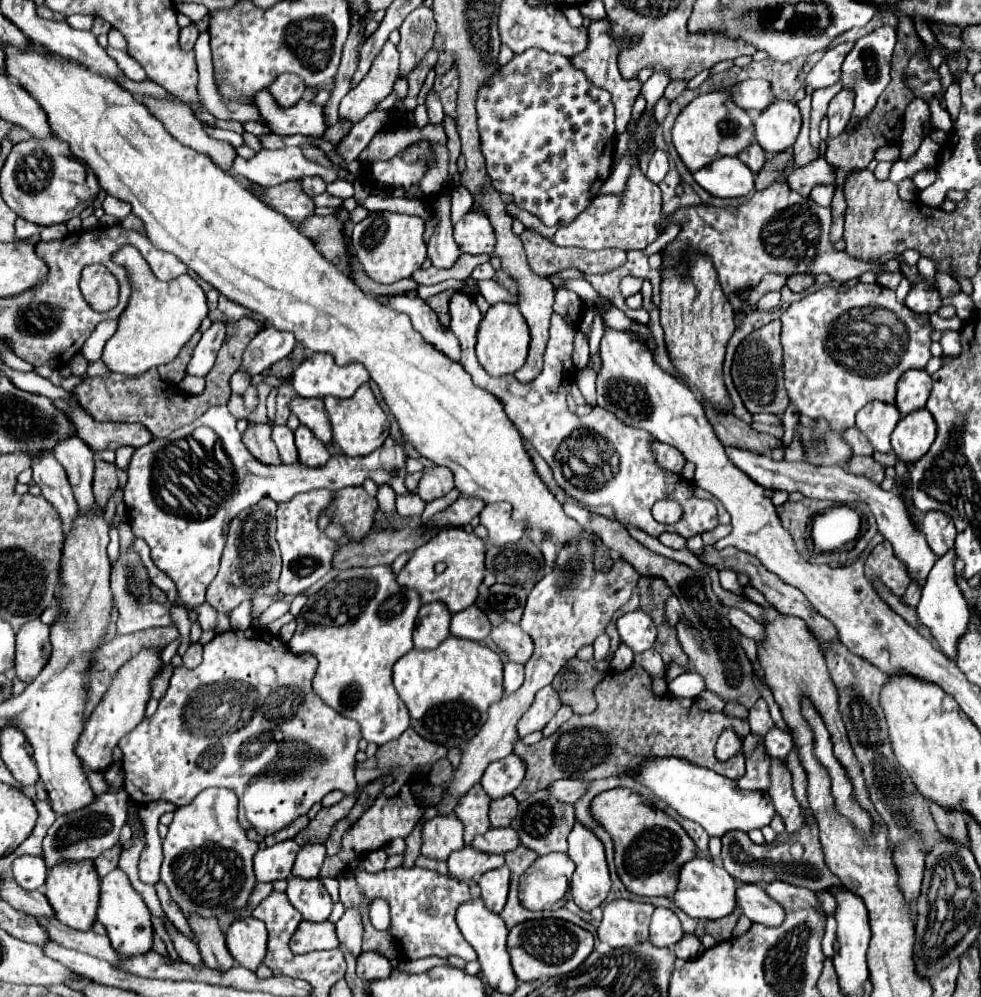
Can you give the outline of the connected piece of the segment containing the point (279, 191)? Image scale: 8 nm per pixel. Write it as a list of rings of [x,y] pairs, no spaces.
[[[291,179],[283,185],[275,187],[263,187],[265,191],[259,195],[263,203],[273,207],[275,211],[283,213],[293,223],[301,223],[305,215],[313,213],[313,199],[303,191],[301,179]]]

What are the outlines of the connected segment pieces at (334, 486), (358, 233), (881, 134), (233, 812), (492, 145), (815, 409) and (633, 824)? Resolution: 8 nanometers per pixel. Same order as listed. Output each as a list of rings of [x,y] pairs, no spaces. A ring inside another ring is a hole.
[[[227,405],[223,407],[211,407],[207,413],[203,413],[203,417],[199,417],[195,423],[181,427],[177,431],[173,431],[169,437],[163,439],[153,439],[151,443],[135,449],[127,475],[129,481],[123,489],[123,497],[125,497],[125,505],[127,505],[127,519],[129,525],[135,533],[135,537],[145,539],[145,543],[151,547],[151,557],[153,563],[173,579],[177,593],[179,593],[179,603],[171,605],[171,619],[174,625],[185,639],[189,641],[191,631],[191,619],[189,613],[191,609],[185,607],[197,607],[206,601],[206,589],[209,583],[213,581],[213,577],[219,571],[219,559],[223,553],[223,547],[227,543],[227,533],[229,533],[229,525],[231,521],[237,517],[237,513],[241,513],[243,509],[251,509],[255,503],[259,503],[259,499],[263,497],[275,497],[275,501],[289,501],[299,493],[307,493],[313,489],[329,489],[329,491],[337,491],[349,485],[363,485],[363,481],[369,477],[373,479],[377,485],[381,483],[389,483],[393,485],[397,495],[407,495],[409,489],[405,487],[403,479],[405,479],[405,451],[403,445],[395,443],[393,439],[387,439],[387,443],[393,443],[393,449],[381,447],[379,451],[373,451],[371,455],[363,457],[363,459],[349,459],[345,455],[339,457],[331,457],[327,461],[327,465],[317,467],[317,469],[309,469],[301,463],[295,465],[265,465],[261,461],[257,461],[247,447],[241,441],[241,433],[235,427],[235,417],[227,411]],[[197,427],[211,427],[217,435],[215,447],[213,447],[213,455],[205,455],[201,457],[191,445],[189,445],[189,437]]]
[[[391,211],[369,213],[361,223],[353,227],[353,251],[363,265],[365,273],[377,283],[395,283],[399,279],[411,277],[421,269],[427,259],[427,247],[423,241],[425,221],[417,215],[401,215]]]
[[[901,15],[899,19],[901,19],[901,23],[907,21],[907,29],[901,29],[901,31],[907,31],[909,35],[905,35],[903,39],[899,39],[897,45],[895,45],[893,63],[891,63],[891,83],[889,83],[887,89],[883,91],[883,95],[879,97],[877,107],[875,107],[875,113],[871,113],[871,119],[867,119],[867,123],[863,123],[863,127],[859,127],[859,131],[855,131],[855,135],[843,135],[843,133],[841,133],[841,135],[835,137],[835,139],[827,139],[827,153],[825,153],[825,157],[829,159],[829,163],[835,163],[835,167],[839,167],[837,191],[835,191],[835,197],[833,197],[833,203],[831,203],[831,215],[833,215],[833,223],[831,223],[831,243],[837,243],[837,241],[843,237],[843,215],[845,215],[843,183],[845,183],[847,173],[853,171],[853,169],[865,169],[865,167],[869,165],[869,161],[875,157],[875,151],[877,151],[879,147],[893,145],[893,143],[899,141],[899,135],[901,135],[899,123],[903,123],[905,109],[907,109],[907,105],[915,99],[915,93],[907,87],[907,77],[905,77],[907,63],[909,63],[909,59],[911,59],[915,53],[925,53],[925,55],[931,53],[931,47],[927,47],[927,45],[923,43],[923,39],[917,35],[917,31],[915,31],[915,27],[913,27],[913,19],[907,19],[907,15]]]
[[[205,789],[201,791],[189,805],[177,807],[173,823],[169,825],[169,833],[163,839],[163,865],[161,865],[161,881],[169,887],[173,901],[181,907],[185,915],[223,915],[227,911],[243,909],[247,899],[257,883],[253,873],[253,855],[259,845],[249,841],[245,831],[237,821],[237,795],[231,789]]]
[[[527,49],[523,55],[515,55],[499,71],[501,73],[495,75],[477,97],[481,151],[487,161],[487,173],[495,189],[503,195],[513,195],[513,203],[519,209],[539,217],[545,225],[567,225],[585,211],[611,173],[615,151],[615,145],[611,145],[615,141],[611,95],[591,85],[583,71],[571,67],[567,57],[559,53],[551,55],[541,49]]]
[[[859,283],[855,285],[853,289],[847,289],[847,291],[841,291],[839,287],[823,287],[807,297],[803,297],[801,301],[795,301],[791,303],[783,315],[781,315],[781,323],[783,323],[783,331],[781,331],[781,345],[783,345],[783,373],[785,373],[785,389],[787,389],[787,395],[791,399],[791,403],[797,407],[797,413],[799,415],[807,415],[811,419],[825,419],[829,423],[829,427],[835,431],[835,433],[845,433],[847,429],[855,427],[855,415],[857,411],[867,405],[869,401],[885,401],[885,403],[895,403],[895,385],[899,381],[899,377],[909,371],[909,369],[925,369],[929,357],[931,357],[931,351],[929,351],[929,345],[931,345],[931,339],[929,339],[929,333],[933,331],[931,325],[929,325],[929,317],[927,315],[919,315],[915,311],[911,311],[909,307],[905,307],[903,303],[897,301],[895,297],[895,291],[893,289],[887,289],[879,283],[871,285],[871,283]]]
[[[609,789],[599,793],[591,801],[591,815],[611,835],[615,845],[617,875],[631,893],[643,897],[663,897],[677,889],[679,869],[697,855],[691,837],[677,821],[629,789]]]

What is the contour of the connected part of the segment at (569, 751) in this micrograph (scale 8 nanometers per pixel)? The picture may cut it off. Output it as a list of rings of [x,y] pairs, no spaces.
[[[635,663],[623,673],[609,671],[593,693],[599,703],[595,713],[573,715],[551,737],[545,737],[535,745],[525,745],[521,739],[515,741],[513,753],[521,757],[527,767],[523,783],[513,793],[517,801],[525,801],[529,795],[545,789],[557,779],[595,781],[631,771],[641,757],[675,755],[691,759],[691,763],[713,769],[729,779],[743,777],[743,755],[737,753],[729,761],[719,761],[715,757],[715,743],[725,729],[733,729],[741,739],[745,739],[749,735],[747,721],[733,719],[723,713],[705,713],[697,707],[695,699],[679,699],[673,695],[655,697],[649,673]]]

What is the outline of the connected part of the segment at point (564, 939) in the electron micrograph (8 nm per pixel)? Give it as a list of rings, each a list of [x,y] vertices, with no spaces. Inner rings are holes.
[[[531,919],[515,925],[509,931],[507,949],[511,951],[511,965],[519,981],[549,979],[567,975],[577,969],[593,951],[593,935],[569,921],[561,919]]]

